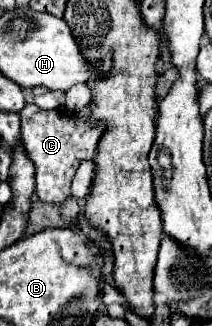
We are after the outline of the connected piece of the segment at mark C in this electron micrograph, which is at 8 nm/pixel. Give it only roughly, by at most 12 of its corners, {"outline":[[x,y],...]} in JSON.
{"outline":[[20,111],[36,193],[64,203],[78,165],[94,161],[104,123]]}

